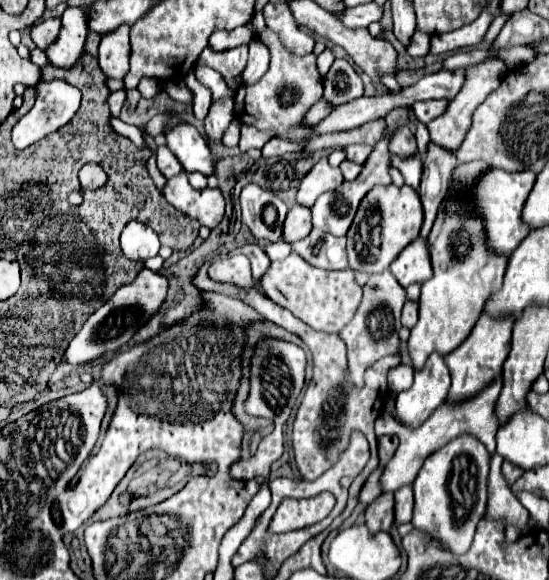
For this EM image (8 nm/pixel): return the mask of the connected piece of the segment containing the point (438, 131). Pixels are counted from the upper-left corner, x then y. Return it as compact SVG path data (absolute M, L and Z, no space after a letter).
M490 58L486 62L480 62L476 66L468 66L466 68L466 82L462 86L462 90L456 94L456 98L450 102L446 114L442 114L440 118L432 120L430 124L426 124L428 132L430 132L430 142L432 144L440 144L440 148L446 148L450 152L456 152L460 148L460 142L464 140L464 134L470 126L470 118L472 118L472 112L476 110L476 106L480 102L484 102L484 98L498 88L500 84L500 76L506 72L506 66L496 60L496 58Z

